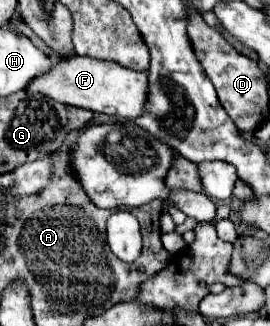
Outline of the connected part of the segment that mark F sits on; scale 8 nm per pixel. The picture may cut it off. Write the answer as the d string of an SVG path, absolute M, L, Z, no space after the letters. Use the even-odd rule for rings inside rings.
M74 55L70 61L56 61L50 67L50 73L42 73L42 77L36 77L26 85L28 93L42 93L46 97L52 97L58 103L84 107L94 113L106 113L106 115L120 115L120 117L138 117L142 113L142 107L146 103L146 77L148 73L132 71L122 65L116 65L112 61L100 61L90 57Z

